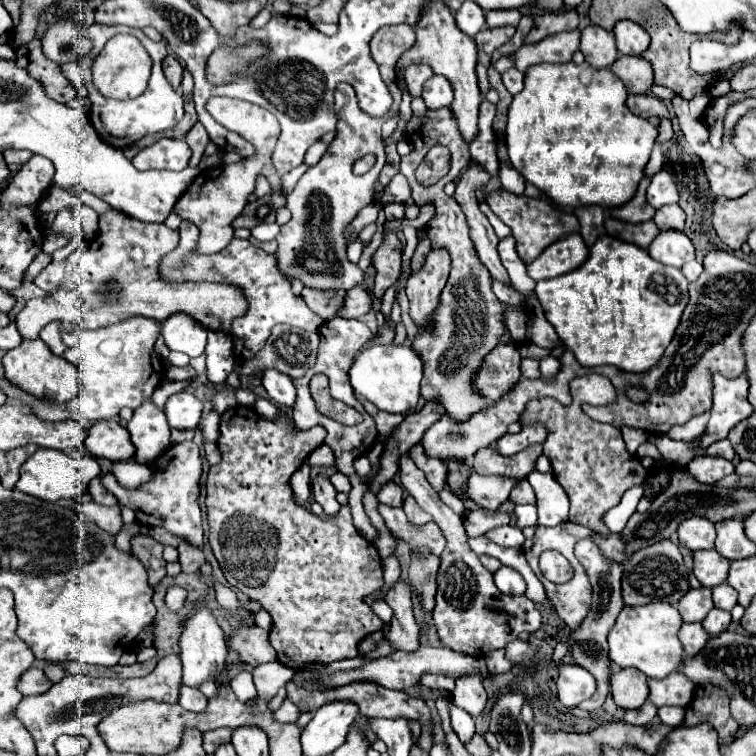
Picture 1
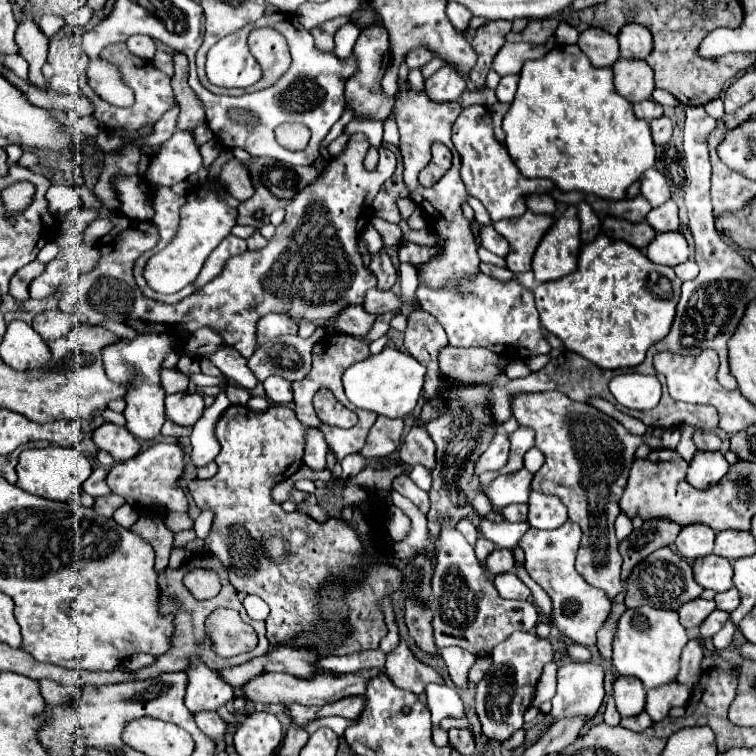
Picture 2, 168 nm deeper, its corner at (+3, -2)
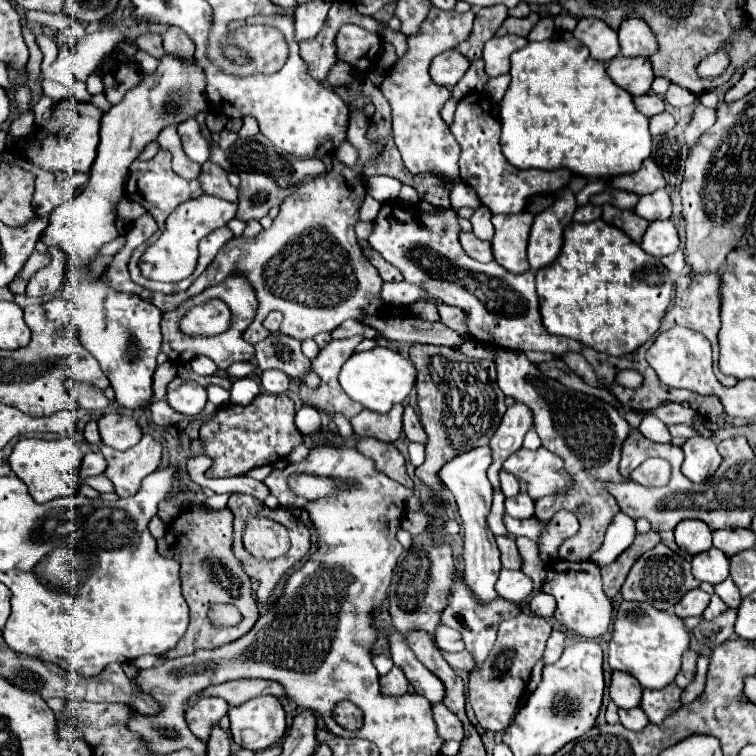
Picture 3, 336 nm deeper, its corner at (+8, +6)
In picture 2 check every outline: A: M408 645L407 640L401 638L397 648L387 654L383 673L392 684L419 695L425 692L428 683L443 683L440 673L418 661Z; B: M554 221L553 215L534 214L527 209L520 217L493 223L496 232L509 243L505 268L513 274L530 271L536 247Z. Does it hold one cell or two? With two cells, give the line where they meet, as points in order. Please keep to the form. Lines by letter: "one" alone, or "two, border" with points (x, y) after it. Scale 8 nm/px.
A: one
B: one

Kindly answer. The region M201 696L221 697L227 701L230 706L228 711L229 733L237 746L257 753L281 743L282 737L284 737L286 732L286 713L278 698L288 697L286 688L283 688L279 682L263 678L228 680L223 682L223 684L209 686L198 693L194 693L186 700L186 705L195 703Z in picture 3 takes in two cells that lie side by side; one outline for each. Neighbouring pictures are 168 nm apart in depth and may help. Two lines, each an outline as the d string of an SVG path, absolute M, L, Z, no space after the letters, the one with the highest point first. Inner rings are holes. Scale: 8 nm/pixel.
M244 678L228 680L223 684L209 686L204 690L194 693L186 700L186 705L195 703L201 696L221 697L227 701L230 707L239 706L248 702L251 698L261 695L276 696L276 698L288 698L286 688L274 680L263 678Z
M261 695L230 707L230 737L237 746L257 753L281 743L285 735L285 712L276 696Z

